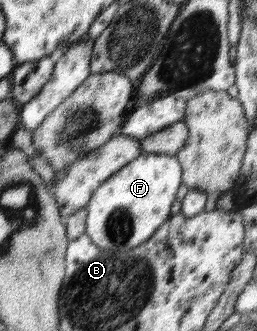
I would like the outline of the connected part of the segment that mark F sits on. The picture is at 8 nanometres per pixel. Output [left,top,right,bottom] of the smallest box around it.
[86,154,182,254]

